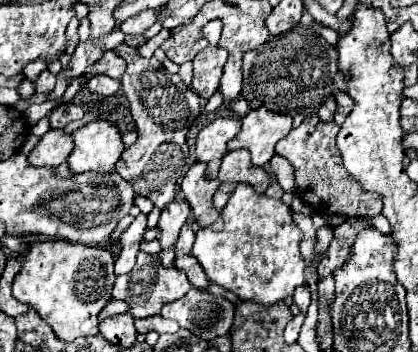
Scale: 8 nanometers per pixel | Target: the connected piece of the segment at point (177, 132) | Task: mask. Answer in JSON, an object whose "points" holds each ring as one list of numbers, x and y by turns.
{"points":[[139,55,135,59,127,59,121,89,131,105,139,137,135,145,121,153,115,173,127,179,137,195,147,195,157,209,165,209,175,199,177,179,189,167,189,147,185,143,185,135,201,111,199,95,183,85,179,75,167,73,155,57,145,59]]}

